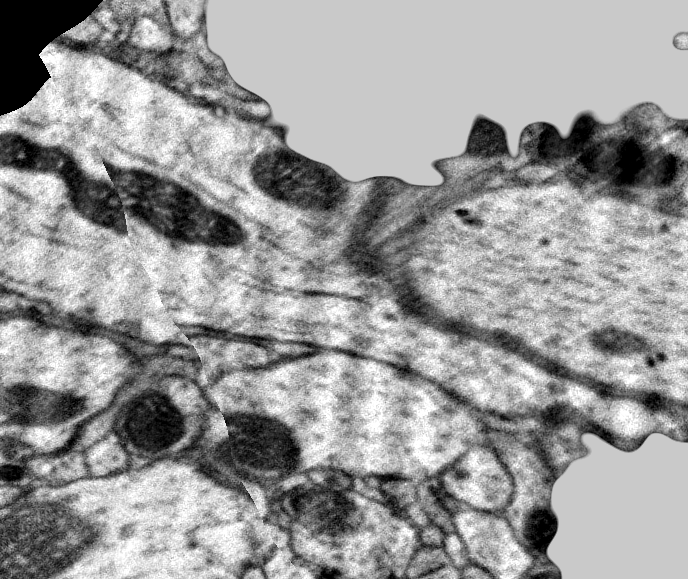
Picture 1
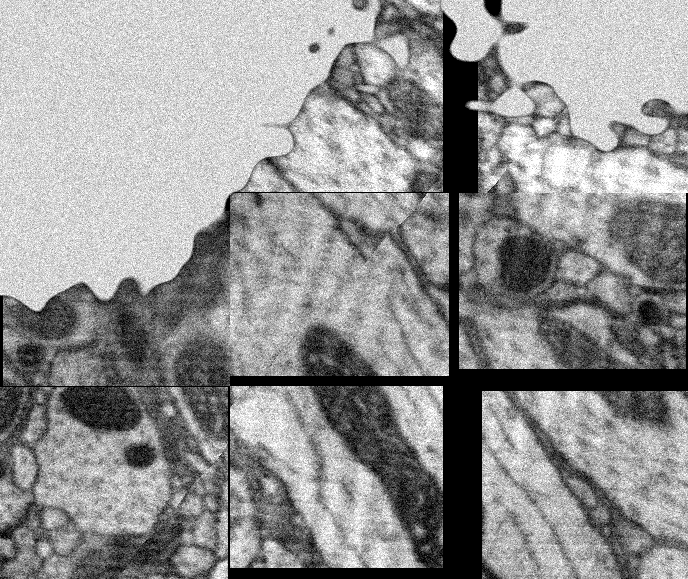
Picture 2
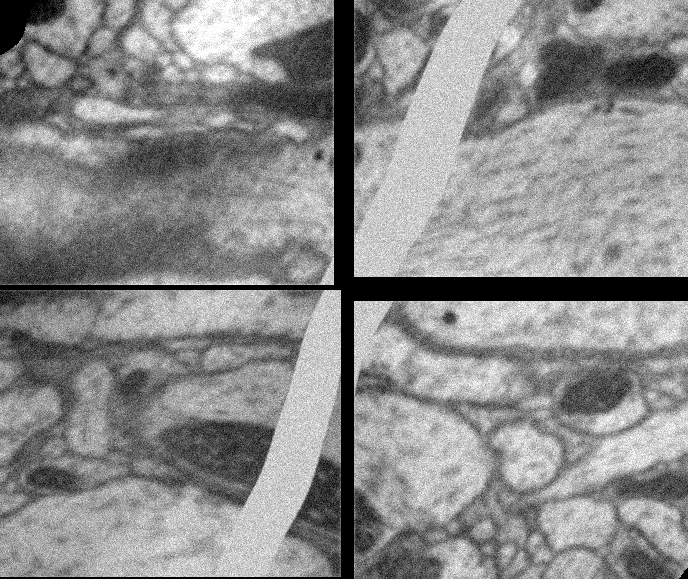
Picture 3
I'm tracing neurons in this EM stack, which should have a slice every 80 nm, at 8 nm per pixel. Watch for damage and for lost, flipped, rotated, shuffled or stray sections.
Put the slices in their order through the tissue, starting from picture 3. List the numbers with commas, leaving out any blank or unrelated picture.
3, 1, 2

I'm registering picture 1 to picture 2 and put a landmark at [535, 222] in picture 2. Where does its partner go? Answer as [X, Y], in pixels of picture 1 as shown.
[171, 463]

